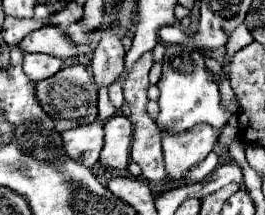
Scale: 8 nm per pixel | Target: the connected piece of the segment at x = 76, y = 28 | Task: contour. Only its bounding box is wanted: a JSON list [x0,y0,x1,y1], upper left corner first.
[65,20,92,44]

